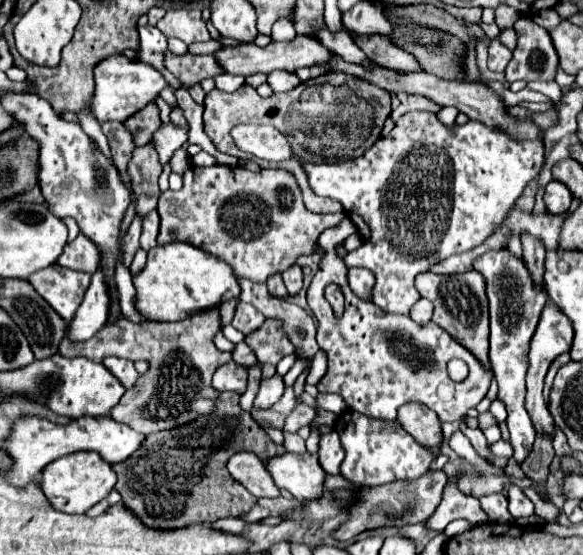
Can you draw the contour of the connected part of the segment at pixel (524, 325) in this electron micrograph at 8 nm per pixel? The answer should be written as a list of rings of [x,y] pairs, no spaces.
[[[497,251],[497,253],[485,253],[485,257],[477,259],[475,269],[483,273],[487,279],[487,293],[489,293],[489,311],[491,311],[491,351],[489,361],[493,365],[495,379],[499,383],[499,399],[507,405],[507,425],[511,433],[511,445],[513,445],[513,457],[517,463],[521,463],[535,439],[535,429],[531,423],[529,413],[523,407],[525,399],[525,373],[527,373],[527,349],[529,339],[535,333],[539,315],[547,303],[547,293],[533,289],[533,281],[529,281],[529,271],[525,269],[525,263],[515,259],[509,251]]]

